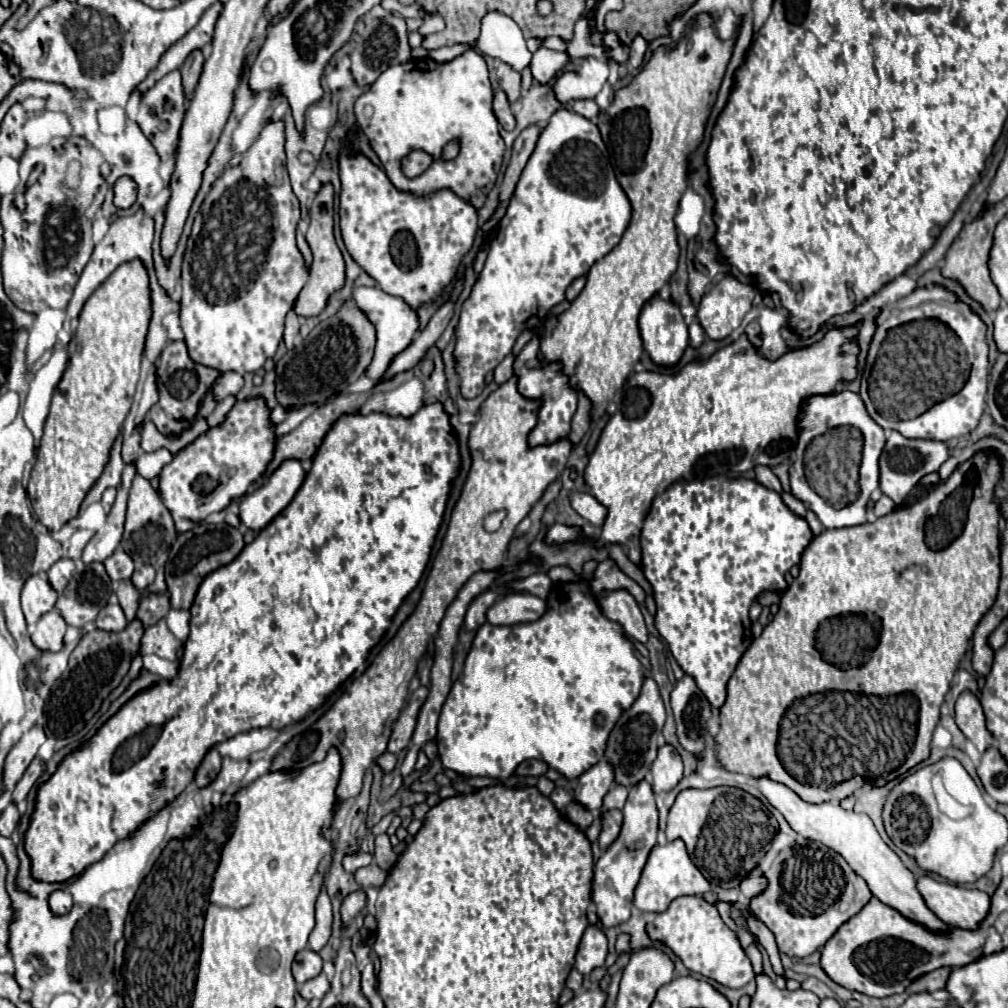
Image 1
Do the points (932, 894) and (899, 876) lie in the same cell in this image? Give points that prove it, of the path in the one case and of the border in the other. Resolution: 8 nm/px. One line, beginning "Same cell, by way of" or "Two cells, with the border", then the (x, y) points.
Two cells, with the border (916, 878), (916, 889), (923, 897), (927, 908), (941, 922), (947, 924), (948, 927)

